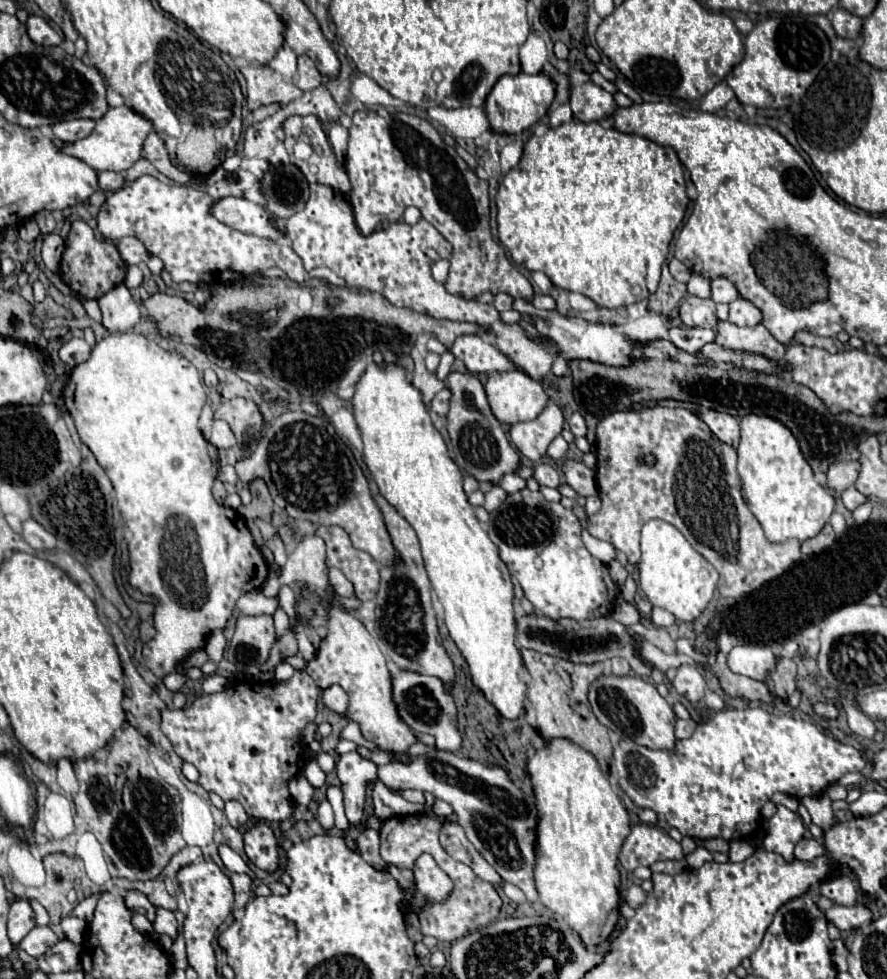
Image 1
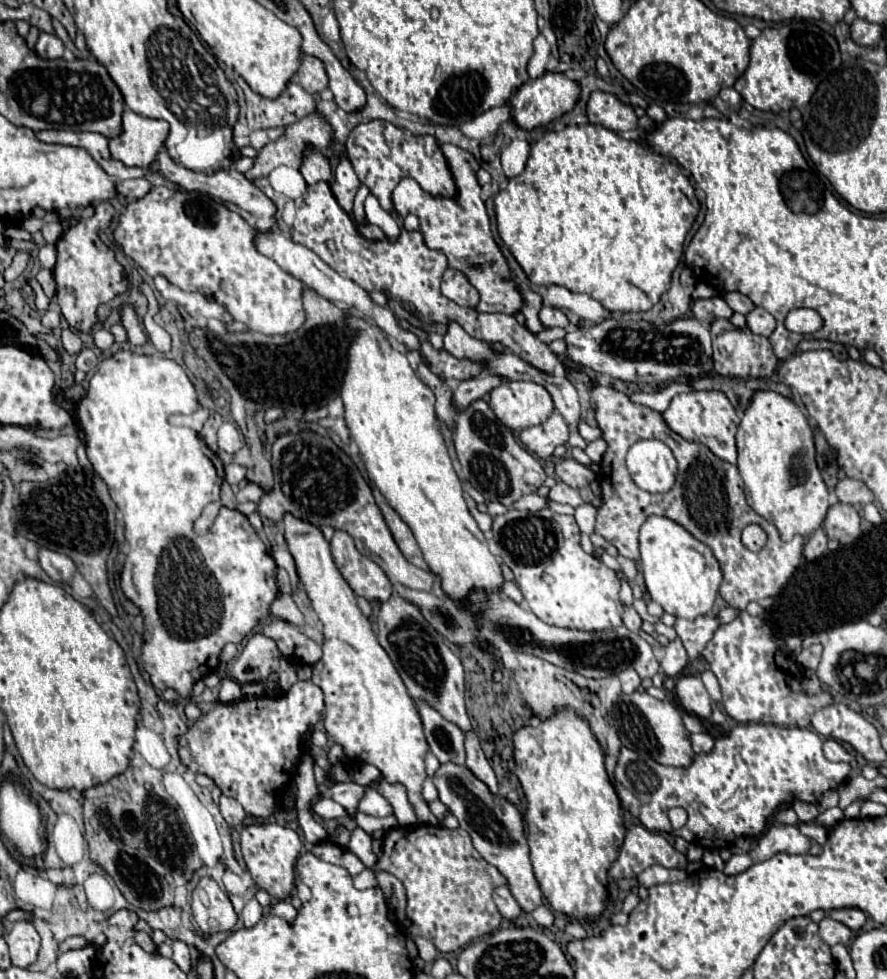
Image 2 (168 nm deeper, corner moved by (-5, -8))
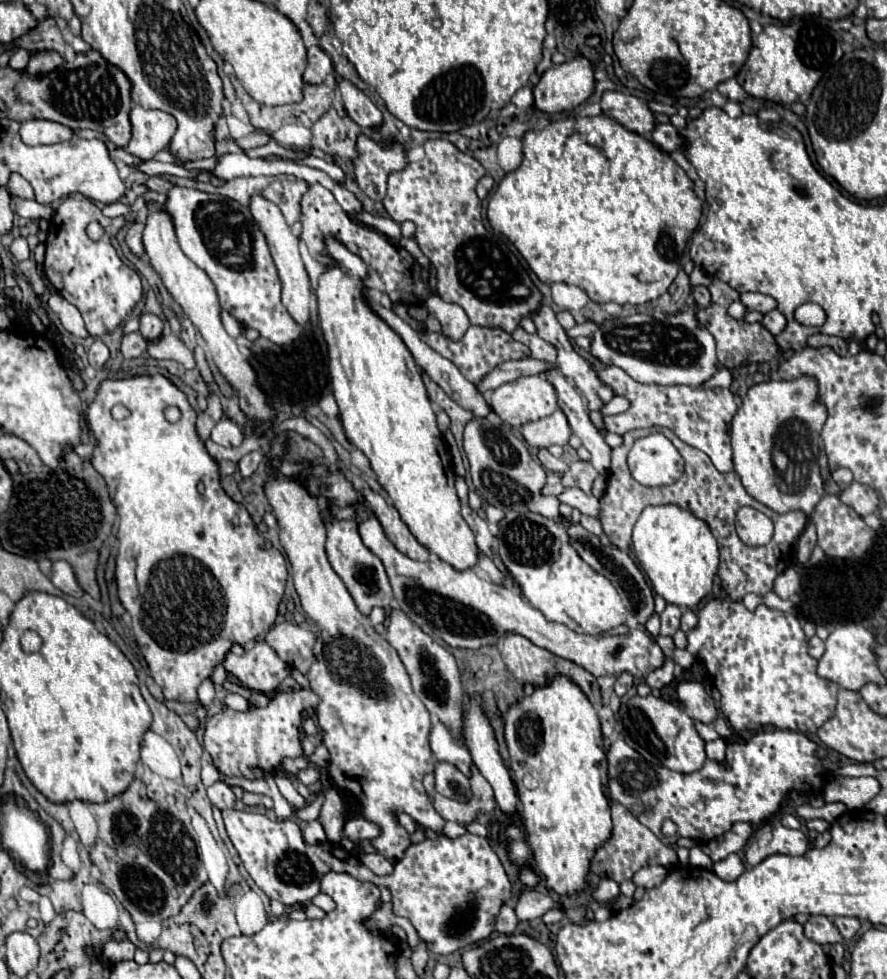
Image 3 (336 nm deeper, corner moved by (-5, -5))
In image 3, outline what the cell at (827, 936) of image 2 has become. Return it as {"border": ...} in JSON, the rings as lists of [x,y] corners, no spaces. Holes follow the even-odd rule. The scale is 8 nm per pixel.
{"border":[[[814,915],[808,919],[808,923],[804,925],[804,933],[806,937],[814,939],[820,945],[832,945],[832,943],[840,943],[842,935],[838,933],[836,925],[832,923],[832,919],[824,917],[824,915]]]}

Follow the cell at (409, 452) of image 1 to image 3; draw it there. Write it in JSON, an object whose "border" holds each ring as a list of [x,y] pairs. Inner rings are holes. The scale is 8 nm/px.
{"border":[[[326,239],[326,253],[338,261],[338,267],[328,267],[320,275],[318,283],[318,315],[324,339],[328,343],[328,367],[336,403],[340,407],[340,419],[346,437],[368,457],[372,471],[378,475],[378,483],[384,487],[402,521],[408,525],[412,535],[442,561],[454,569],[470,569],[478,563],[478,545],[474,533],[460,513],[460,499],[454,487],[456,475],[450,467],[450,454],[442,441],[442,433],[436,423],[422,375],[414,363],[412,353],[404,341],[362,301],[362,279],[368,273],[368,265],[354,253],[350,253],[336,239]]]}

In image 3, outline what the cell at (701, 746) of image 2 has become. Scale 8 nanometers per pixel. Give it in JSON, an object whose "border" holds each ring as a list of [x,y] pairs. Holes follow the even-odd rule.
{"border":[[[716,739],[716,741],[708,741],[706,743],[706,755],[712,761],[724,761],[724,753],[726,753],[726,741],[724,739]]]}

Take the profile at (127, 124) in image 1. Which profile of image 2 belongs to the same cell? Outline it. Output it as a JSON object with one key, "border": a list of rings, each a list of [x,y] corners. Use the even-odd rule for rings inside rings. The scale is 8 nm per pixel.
{"border":[[[124,110],[122,134],[110,140],[112,158],[122,160],[126,166],[150,166],[164,146],[170,132],[166,120],[146,118],[132,110]]]}

